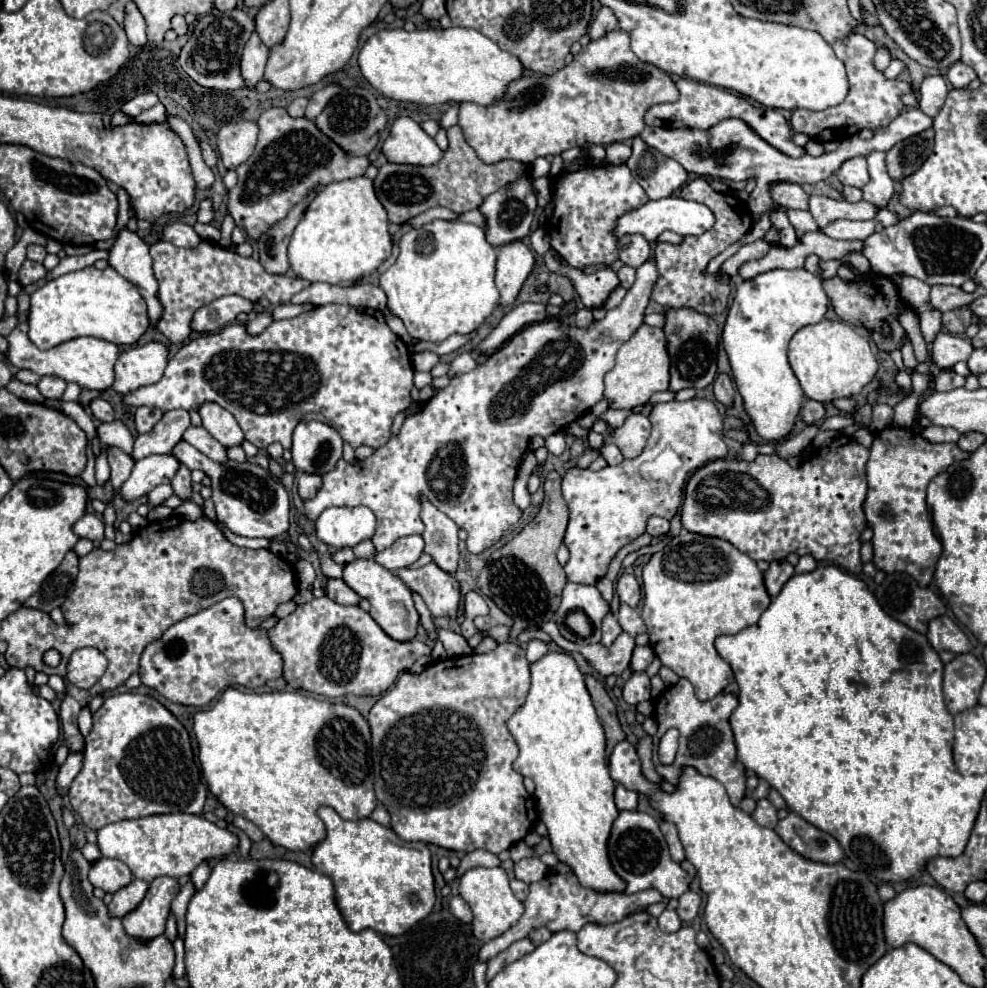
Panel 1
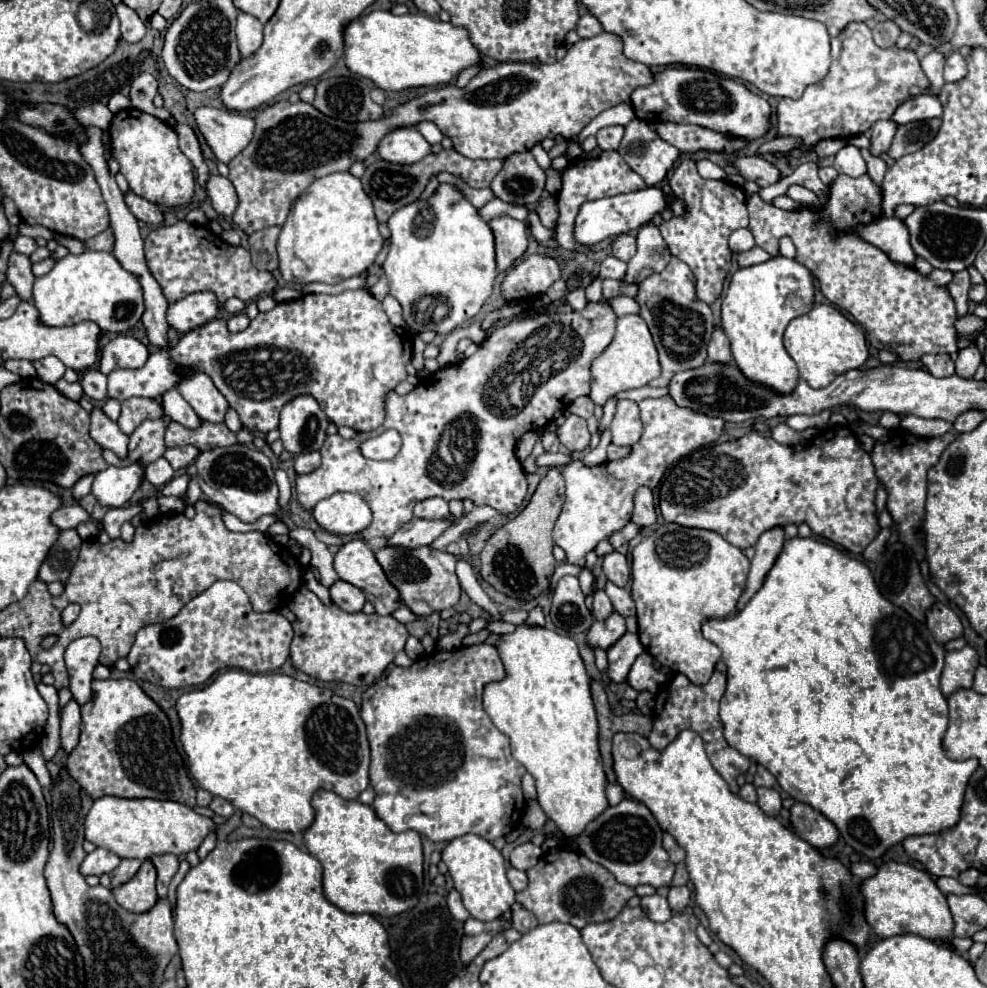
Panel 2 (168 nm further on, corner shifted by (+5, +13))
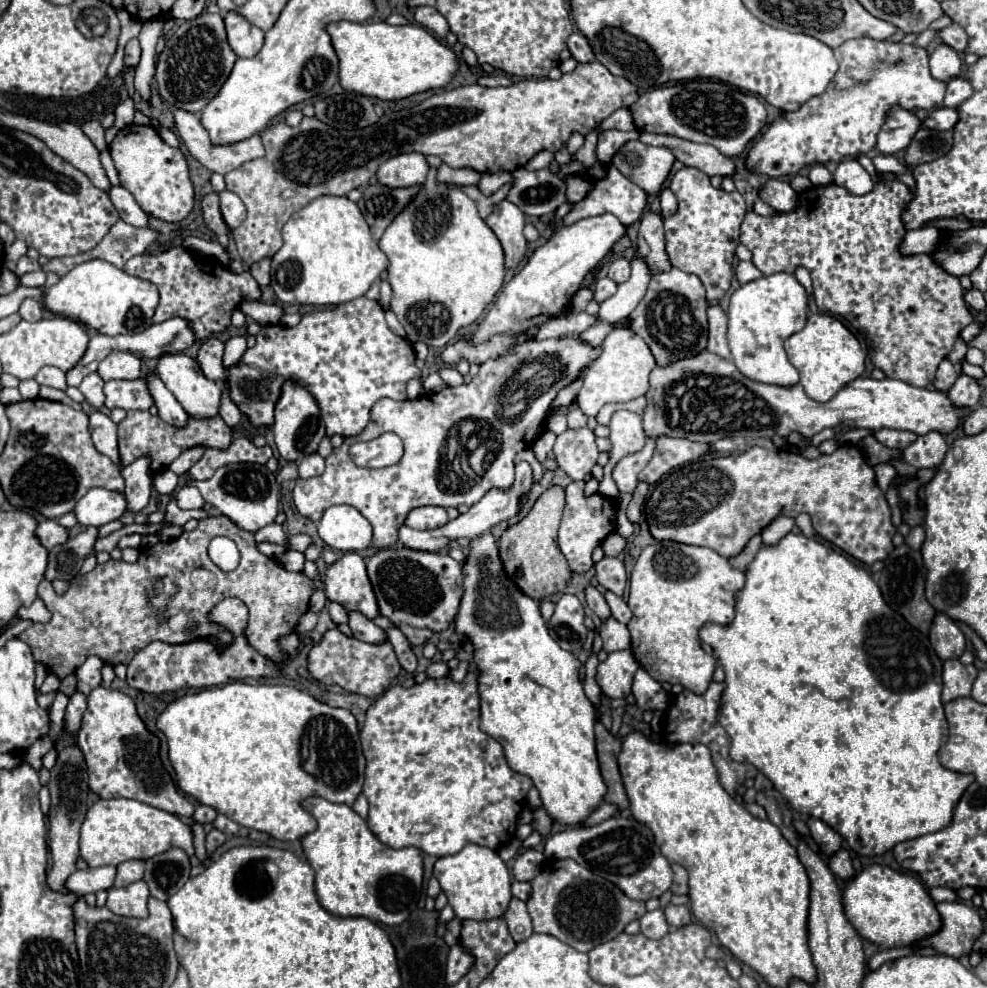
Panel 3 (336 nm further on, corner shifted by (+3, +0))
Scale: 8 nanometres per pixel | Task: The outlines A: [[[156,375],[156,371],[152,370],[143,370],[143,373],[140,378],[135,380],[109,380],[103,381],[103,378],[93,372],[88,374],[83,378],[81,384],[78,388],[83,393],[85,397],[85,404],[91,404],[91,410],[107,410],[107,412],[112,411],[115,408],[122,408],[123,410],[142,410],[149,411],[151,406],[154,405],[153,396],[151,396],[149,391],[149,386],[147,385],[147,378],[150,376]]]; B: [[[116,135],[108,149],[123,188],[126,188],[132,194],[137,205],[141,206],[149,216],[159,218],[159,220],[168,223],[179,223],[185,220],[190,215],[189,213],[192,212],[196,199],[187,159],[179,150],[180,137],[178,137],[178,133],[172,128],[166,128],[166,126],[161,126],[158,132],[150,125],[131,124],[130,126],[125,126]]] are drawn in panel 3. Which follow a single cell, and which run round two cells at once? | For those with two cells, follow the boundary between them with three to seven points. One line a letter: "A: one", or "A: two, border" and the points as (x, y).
A: two, border (105, 381), (103, 384), (105, 409)
B: two, border (158, 132), (158, 135), (165, 142), (171, 146), (178, 147)

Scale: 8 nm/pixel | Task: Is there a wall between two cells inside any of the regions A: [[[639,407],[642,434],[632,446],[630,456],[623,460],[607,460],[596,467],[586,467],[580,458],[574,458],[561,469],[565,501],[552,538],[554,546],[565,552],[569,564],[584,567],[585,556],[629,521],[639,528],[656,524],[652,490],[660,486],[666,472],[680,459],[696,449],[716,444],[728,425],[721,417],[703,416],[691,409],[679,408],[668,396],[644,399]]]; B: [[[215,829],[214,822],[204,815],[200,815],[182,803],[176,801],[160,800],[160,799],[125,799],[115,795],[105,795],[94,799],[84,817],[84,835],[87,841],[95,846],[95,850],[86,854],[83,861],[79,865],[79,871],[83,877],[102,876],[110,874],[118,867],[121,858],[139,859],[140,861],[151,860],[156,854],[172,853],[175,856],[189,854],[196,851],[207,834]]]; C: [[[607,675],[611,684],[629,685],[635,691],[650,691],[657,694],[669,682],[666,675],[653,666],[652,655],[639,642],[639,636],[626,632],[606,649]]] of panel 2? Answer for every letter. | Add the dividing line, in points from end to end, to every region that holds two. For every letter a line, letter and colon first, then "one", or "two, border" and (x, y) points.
A: two, border (651, 490), (646, 485), (640, 485), (635, 490), (632, 497), (631, 520)
B: two, border (95, 848), (106, 848), (120, 858)
C: two, border (645, 650), (630, 666), (625, 684)

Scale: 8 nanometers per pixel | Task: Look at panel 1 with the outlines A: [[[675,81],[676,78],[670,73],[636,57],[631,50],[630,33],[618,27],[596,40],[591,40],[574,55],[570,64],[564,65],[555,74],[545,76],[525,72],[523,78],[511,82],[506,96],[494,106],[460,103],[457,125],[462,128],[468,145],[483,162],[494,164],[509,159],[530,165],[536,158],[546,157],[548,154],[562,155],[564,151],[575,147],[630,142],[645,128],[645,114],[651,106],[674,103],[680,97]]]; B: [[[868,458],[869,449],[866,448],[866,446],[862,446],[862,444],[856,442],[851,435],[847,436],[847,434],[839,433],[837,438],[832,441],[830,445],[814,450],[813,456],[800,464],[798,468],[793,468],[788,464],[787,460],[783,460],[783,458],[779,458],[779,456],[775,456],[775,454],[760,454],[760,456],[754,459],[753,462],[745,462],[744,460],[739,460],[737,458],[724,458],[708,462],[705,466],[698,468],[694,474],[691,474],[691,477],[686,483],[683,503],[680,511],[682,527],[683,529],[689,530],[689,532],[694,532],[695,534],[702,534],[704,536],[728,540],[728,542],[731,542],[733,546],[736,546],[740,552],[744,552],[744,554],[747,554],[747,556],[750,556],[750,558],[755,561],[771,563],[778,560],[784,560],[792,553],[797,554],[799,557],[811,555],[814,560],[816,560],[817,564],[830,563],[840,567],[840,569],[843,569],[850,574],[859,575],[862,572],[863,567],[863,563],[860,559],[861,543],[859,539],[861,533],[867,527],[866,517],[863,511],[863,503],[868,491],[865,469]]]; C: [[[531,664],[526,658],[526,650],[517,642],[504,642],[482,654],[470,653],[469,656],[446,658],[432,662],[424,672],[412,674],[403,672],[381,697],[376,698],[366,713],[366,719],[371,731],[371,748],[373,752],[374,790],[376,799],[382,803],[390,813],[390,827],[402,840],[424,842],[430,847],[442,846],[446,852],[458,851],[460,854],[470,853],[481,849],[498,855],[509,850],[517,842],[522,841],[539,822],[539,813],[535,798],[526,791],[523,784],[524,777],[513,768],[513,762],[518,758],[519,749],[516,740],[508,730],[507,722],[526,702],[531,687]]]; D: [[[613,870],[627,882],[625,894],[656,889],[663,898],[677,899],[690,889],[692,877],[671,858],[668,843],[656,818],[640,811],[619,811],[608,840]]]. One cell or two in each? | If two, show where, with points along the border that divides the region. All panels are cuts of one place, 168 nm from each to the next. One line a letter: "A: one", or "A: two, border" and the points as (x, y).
A: one
B: one
C: one
D: one

